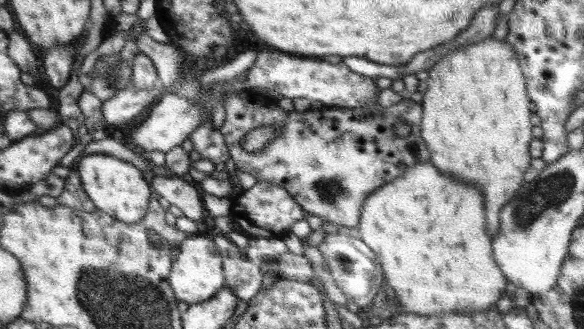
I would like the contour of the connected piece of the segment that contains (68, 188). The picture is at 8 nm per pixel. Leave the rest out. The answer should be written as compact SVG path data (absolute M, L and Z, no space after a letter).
M76 170L71 171L67 178L63 179L65 187L59 197L51 197L48 195L40 196L38 201L46 207L54 208L55 206L67 206L81 211L95 211L94 203L87 197L84 192L80 175Z

